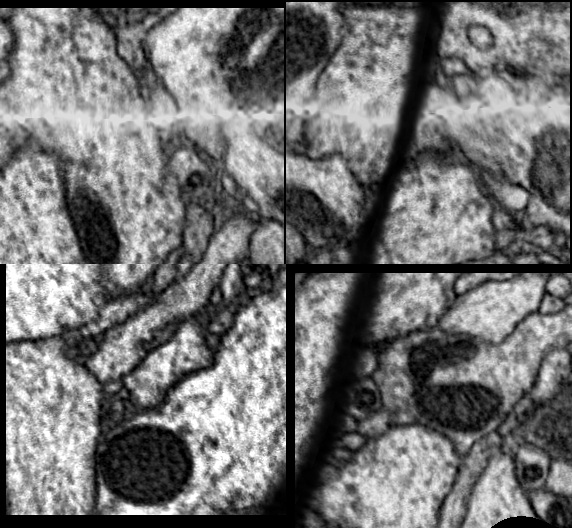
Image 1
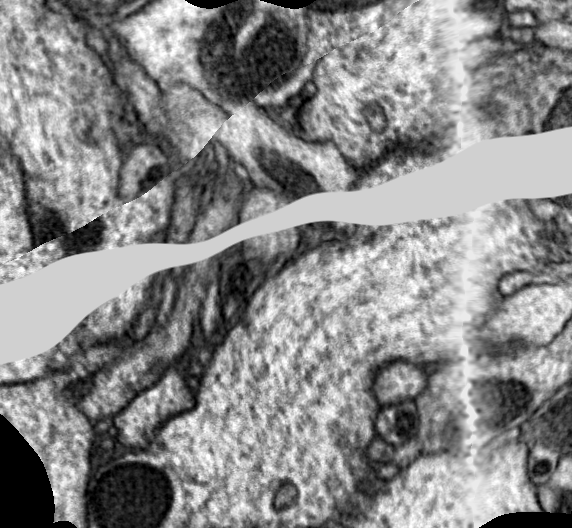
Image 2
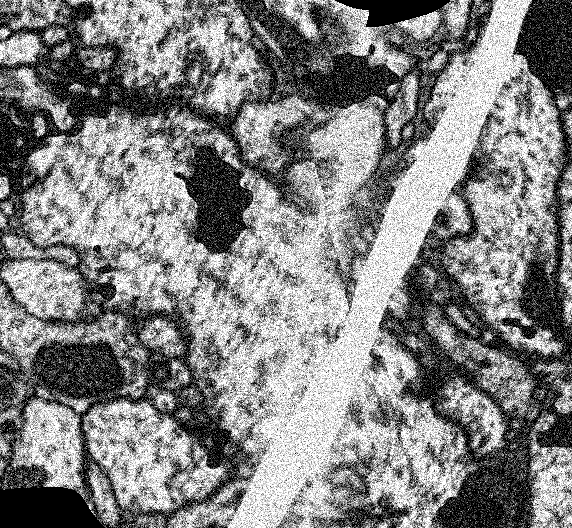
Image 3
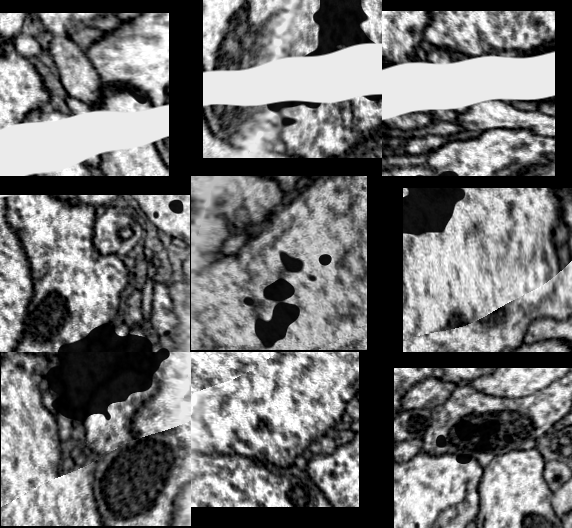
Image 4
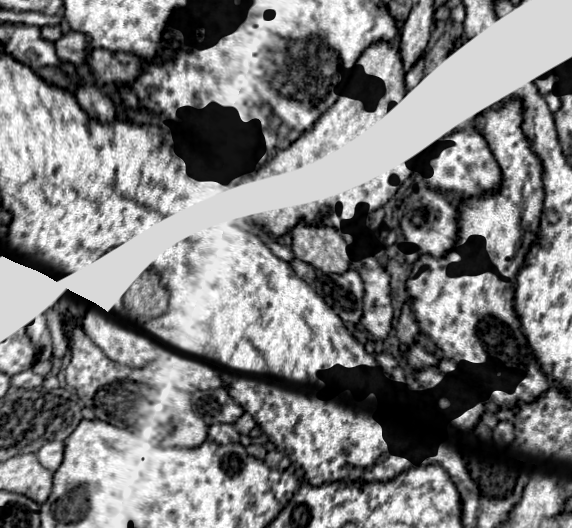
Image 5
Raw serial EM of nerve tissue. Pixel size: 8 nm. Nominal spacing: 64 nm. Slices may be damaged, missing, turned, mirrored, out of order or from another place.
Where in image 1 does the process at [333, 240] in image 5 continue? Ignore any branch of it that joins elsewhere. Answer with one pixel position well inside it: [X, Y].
[275, 247]

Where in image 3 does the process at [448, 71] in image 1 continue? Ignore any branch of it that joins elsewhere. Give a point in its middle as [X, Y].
[53, 36]

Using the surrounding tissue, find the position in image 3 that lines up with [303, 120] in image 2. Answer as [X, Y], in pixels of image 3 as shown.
[272, 81]

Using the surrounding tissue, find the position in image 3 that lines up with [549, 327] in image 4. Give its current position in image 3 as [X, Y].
[53, 253]

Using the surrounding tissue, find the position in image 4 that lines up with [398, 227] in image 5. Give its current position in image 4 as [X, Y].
[137, 239]

